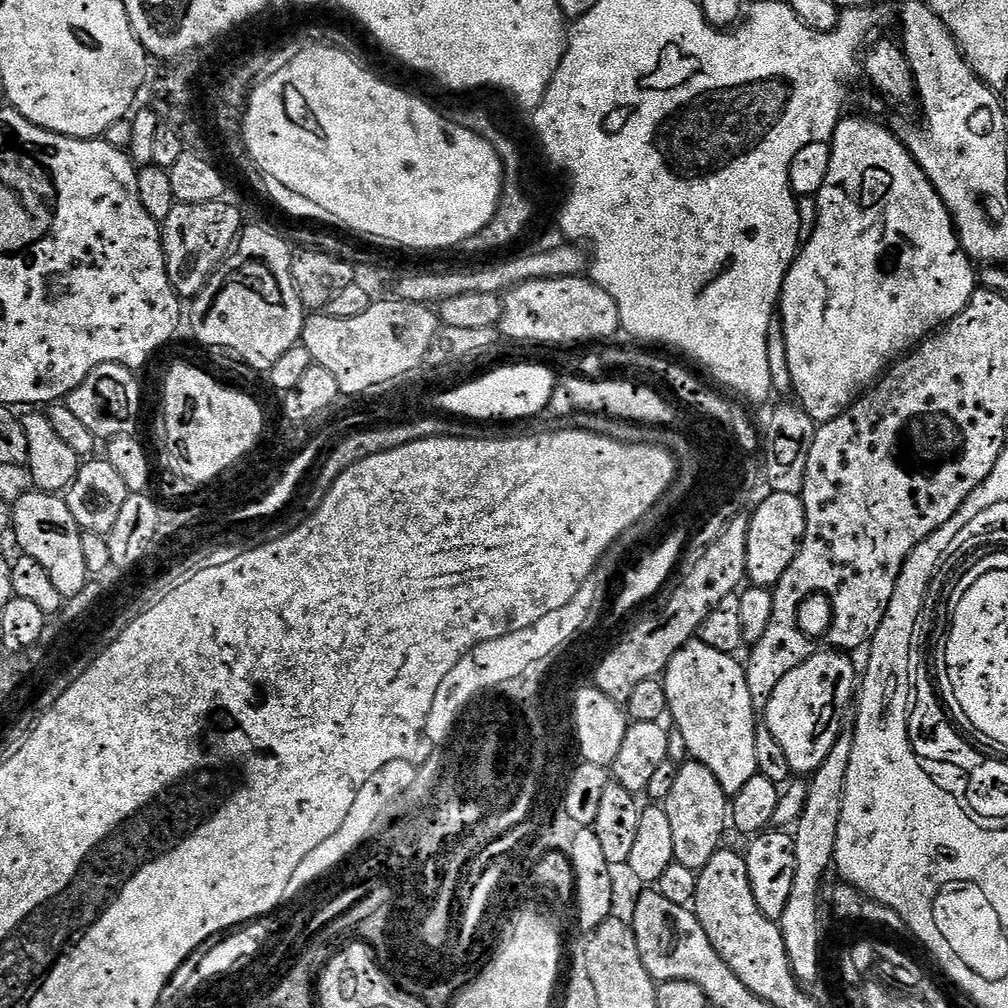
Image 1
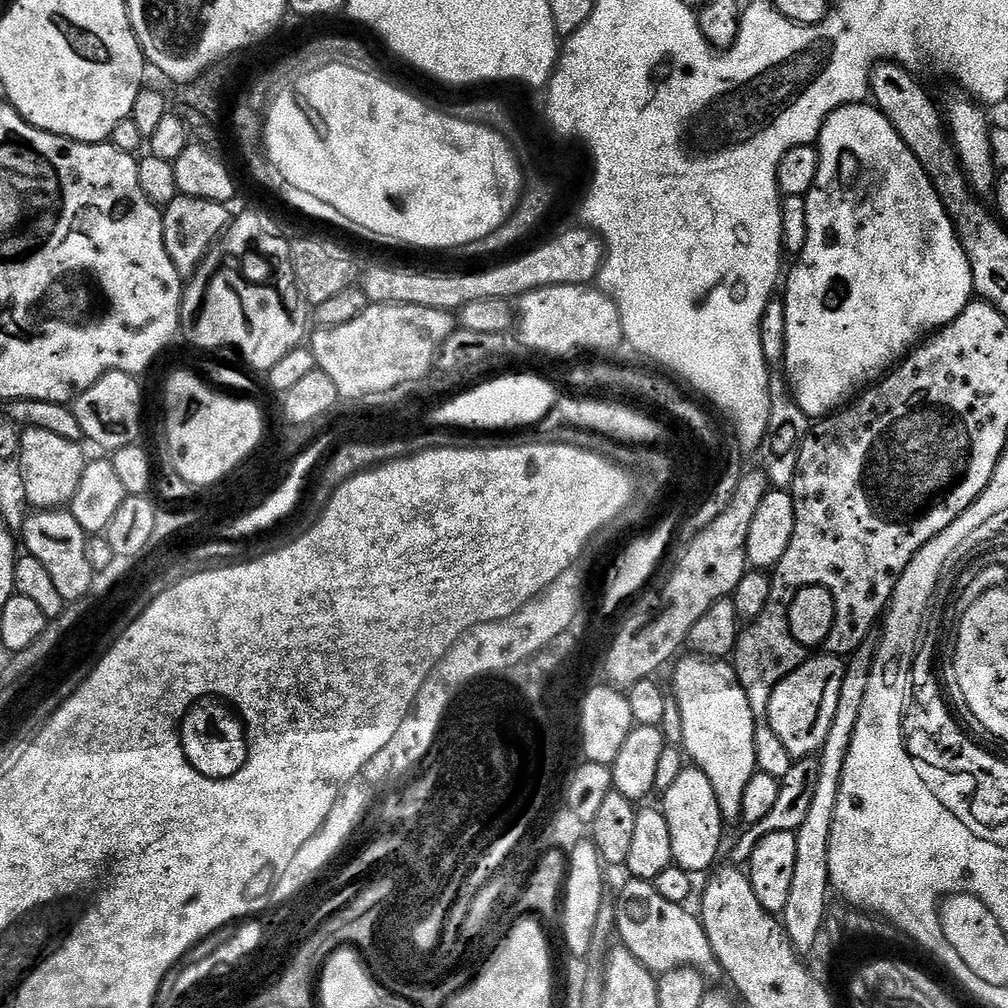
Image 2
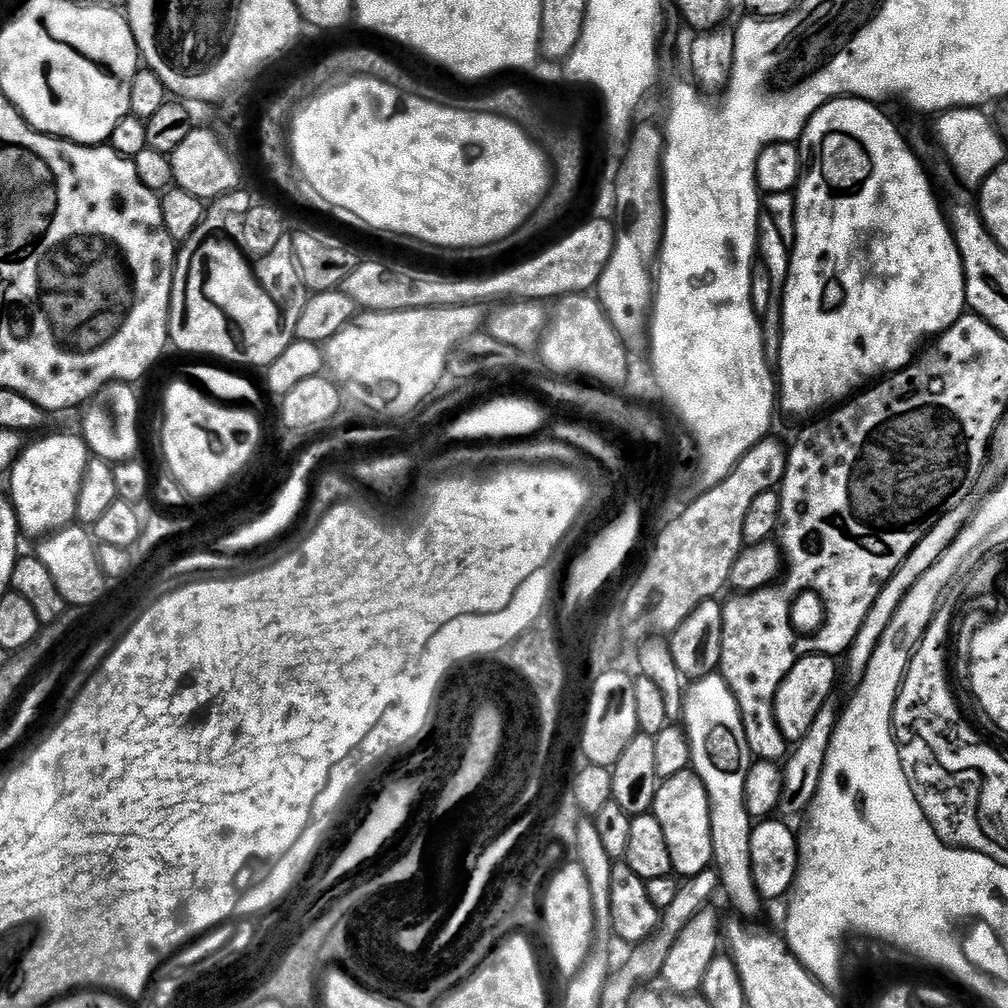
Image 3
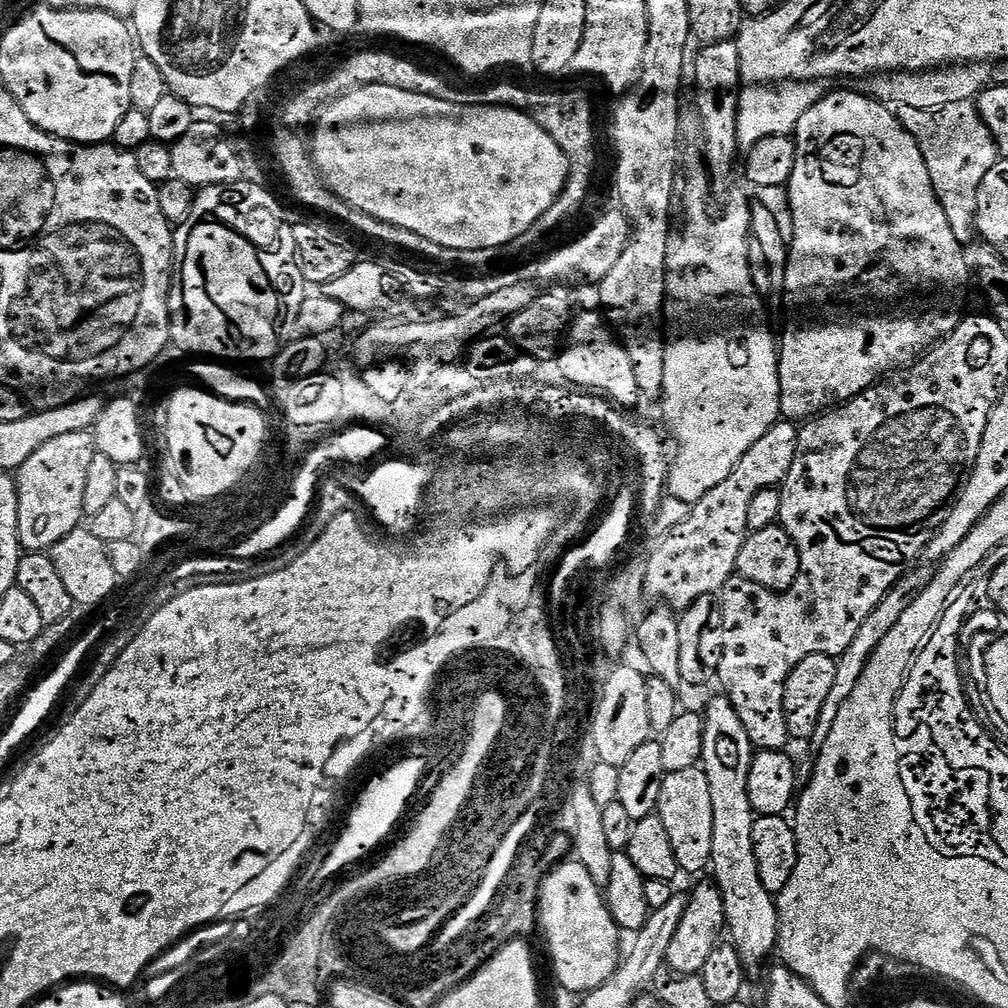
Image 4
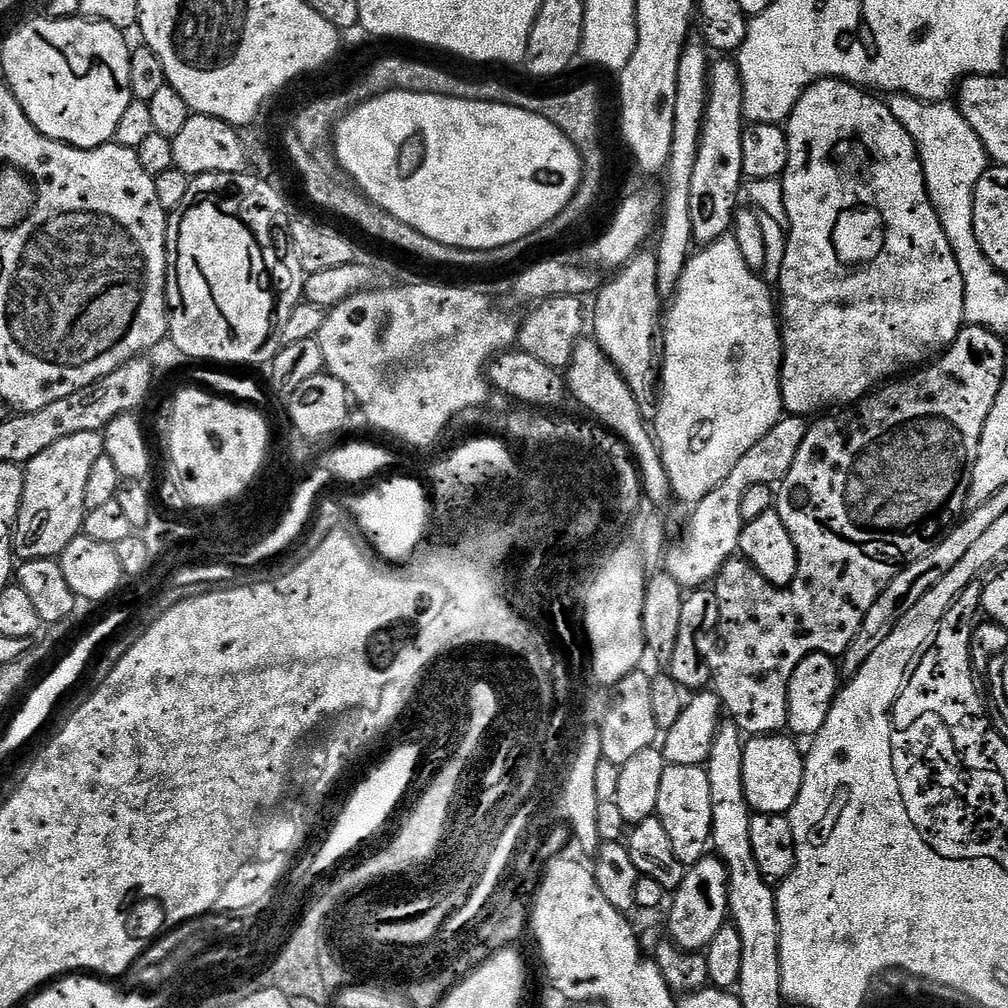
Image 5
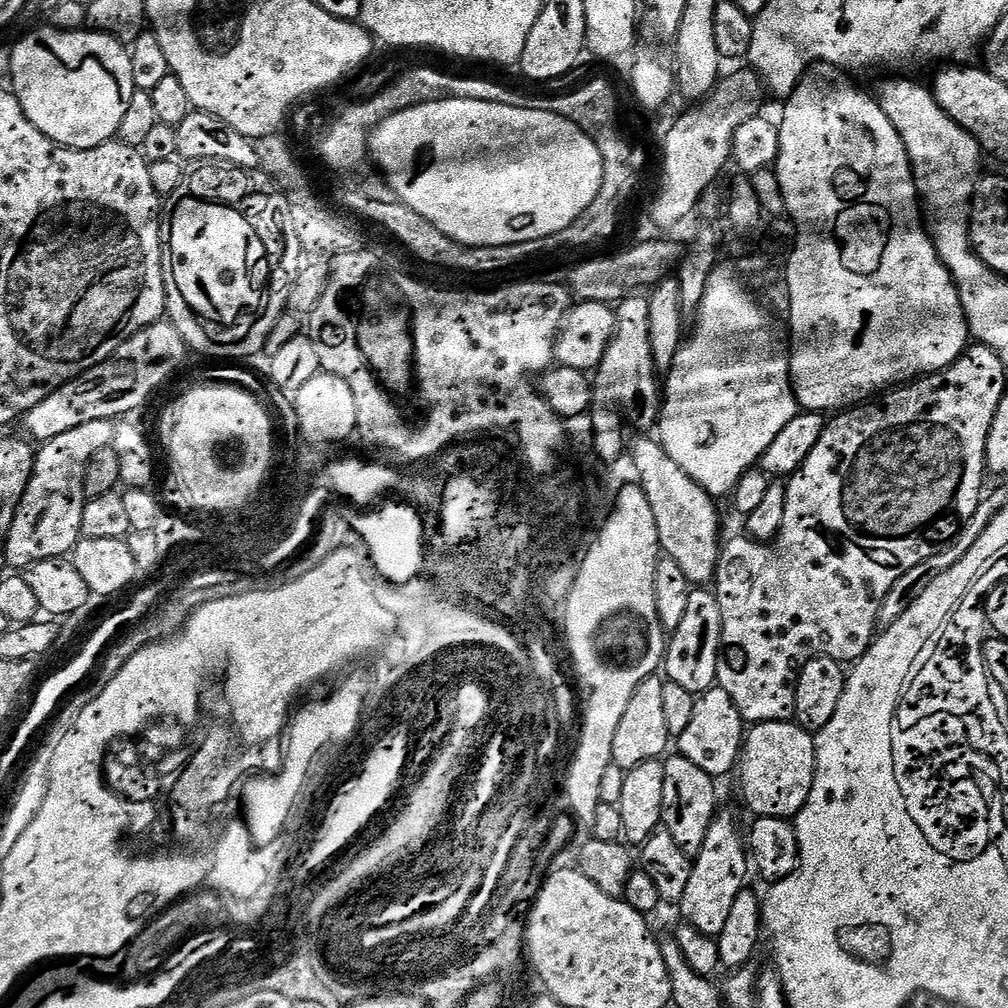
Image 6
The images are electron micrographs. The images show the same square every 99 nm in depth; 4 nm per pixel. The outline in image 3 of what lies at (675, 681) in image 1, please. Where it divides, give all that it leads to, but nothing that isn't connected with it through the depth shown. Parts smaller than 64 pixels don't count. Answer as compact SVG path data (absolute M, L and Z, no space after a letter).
M719 674L701 676L691 681L692 689L687 689L683 697L682 727L688 734L688 744L692 755L691 771L702 778L708 791L710 806L712 807L712 841L714 842L715 869L720 875L722 892L728 895L728 900L740 912L756 912L762 905L762 897L754 886L754 874L750 866L750 838L754 827L754 818L746 810L746 780L754 763L754 757L746 740L744 718L740 713L740 706L732 687Z

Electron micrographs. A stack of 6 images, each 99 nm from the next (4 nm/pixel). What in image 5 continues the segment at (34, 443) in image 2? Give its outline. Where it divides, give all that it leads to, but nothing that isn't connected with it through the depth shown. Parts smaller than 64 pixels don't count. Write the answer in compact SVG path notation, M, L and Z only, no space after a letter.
M83 432L70 434L62 438L62 442L54 442L54 446L42 450L42 454L28 461L24 468L22 502L14 529L14 552L20 560L50 560L59 557L66 550L66 546L70 546L70 542L74 542L74 538L81 535L86 511L86 481L90 479L94 462L98 462L98 458L103 455L103 435L100 432Z

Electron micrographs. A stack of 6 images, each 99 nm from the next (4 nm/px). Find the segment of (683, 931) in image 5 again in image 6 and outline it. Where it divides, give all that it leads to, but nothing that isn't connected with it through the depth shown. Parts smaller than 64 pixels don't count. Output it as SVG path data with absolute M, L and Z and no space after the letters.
M724 810L717 811L708 824L706 842L702 850L691 861L690 880L686 882L686 894L678 901L683 923L697 928L707 936L719 936L728 908L737 892L745 887L744 875L750 872L750 857L746 851L746 840L742 828Z

